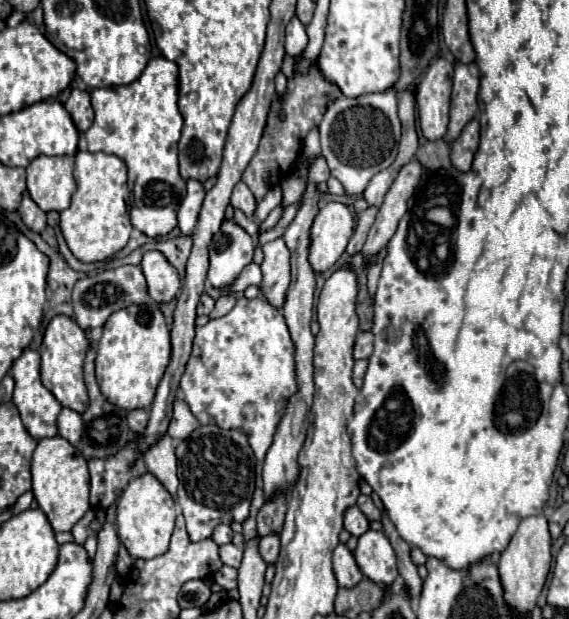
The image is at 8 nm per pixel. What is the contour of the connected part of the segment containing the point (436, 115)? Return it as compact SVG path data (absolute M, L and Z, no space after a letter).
M439 57L423 73L417 85L419 121L425 139L435 141L445 135L449 125L449 99L453 85L453 65Z

